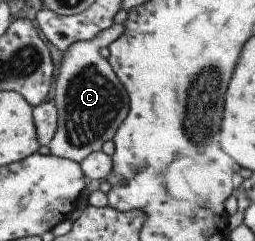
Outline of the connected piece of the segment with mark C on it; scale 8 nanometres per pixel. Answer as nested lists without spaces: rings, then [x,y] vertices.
[[[122,24],[99,32],[87,41],[78,41],[63,51],[61,68],[53,82],[53,105],[56,109],[56,130],[49,142],[52,156],[82,162],[89,154],[100,151],[106,141],[111,141],[116,129],[128,114],[128,97],[115,77],[107,59],[98,50],[107,47],[122,34]]]

